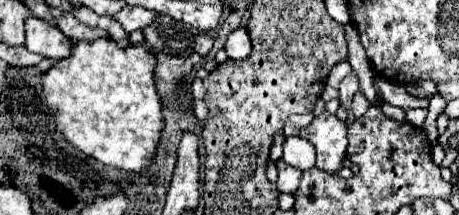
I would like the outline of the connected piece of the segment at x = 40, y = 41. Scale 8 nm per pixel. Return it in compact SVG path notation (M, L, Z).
M29 16L25 22L25 32L27 32L25 48L29 52L41 54L51 60L67 58L71 52L71 40L51 22Z

